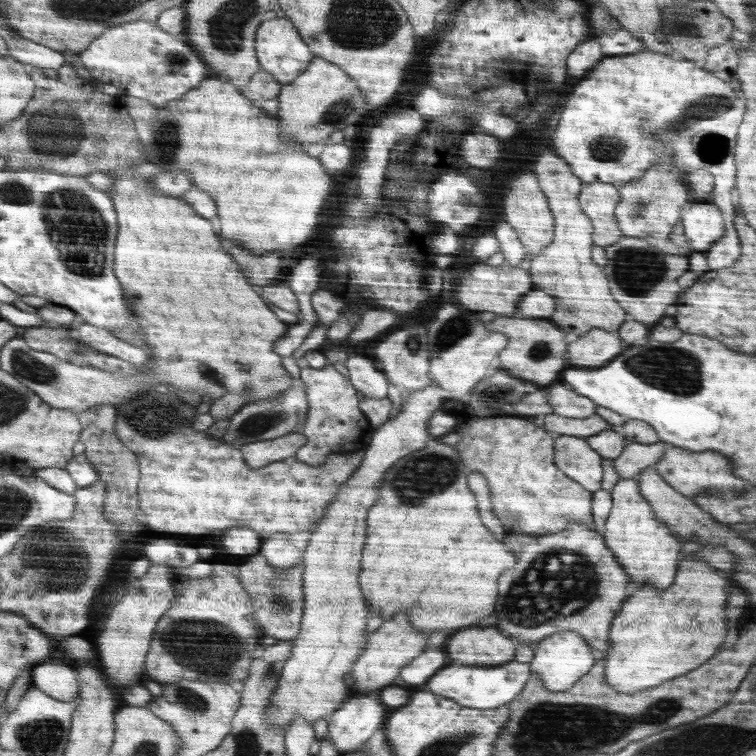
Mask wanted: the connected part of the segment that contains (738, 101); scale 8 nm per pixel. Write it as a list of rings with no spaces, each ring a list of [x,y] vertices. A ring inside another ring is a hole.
[[[649,50],[631,55],[603,57],[591,68],[586,78],[578,81],[574,92],[568,96],[566,106],[564,106],[560,112],[560,120],[553,134],[553,142],[554,146],[556,146],[557,154],[571,165],[576,176],[579,176],[580,179],[584,179],[584,181],[588,181],[588,183],[606,182],[615,183],[617,185],[628,183],[630,180],[640,178],[648,168],[652,168],[652,166],[658,164],[658,162],[662,162],[662,164],[664,164],[664,162],[676,162],[676,166],[684,168],[685,170],[693,171],[702,169],[716,176],[718,186],[712,195],[712,203],[720,208],[720,212],[722,212],[722,216],[724,216],[724,235],[708,249],[708,252],[706,252],[706,262],[708,262],[708,268],[710,268],[710,270],[720,270],[720,268],[732,266],[732,264],[738,260],[738,254],[741,253],[740,237],[738,237],[736,228],[734,228],[737,198],[737,190],[734,186],[736,180],[735,148],[738,143],[740,124],[743,122],[743,119],[746,118],[746,101],[747,97],[744,96],[742,88],[732,88],[730,84],[726,84],[724,80],[720,80],[719,77],[714,76],[712,72],[706,72],[697,62],[688,59],[673,60],[673,58],[670,58],[666,54]]]

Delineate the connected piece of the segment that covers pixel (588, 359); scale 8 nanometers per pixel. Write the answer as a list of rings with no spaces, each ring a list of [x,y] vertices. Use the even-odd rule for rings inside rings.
[[[594,329],[584,337],[579,337],[576,342],[568,344],[568,352],[564,355],[565,365],[582,369],[604,367],[622,352],[622,344],[616,333]]]

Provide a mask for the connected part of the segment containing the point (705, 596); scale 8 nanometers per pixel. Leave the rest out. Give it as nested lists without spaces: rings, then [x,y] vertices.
[[[686,558],[680,566],[680,580],[676,580],[676,584],[672,584],[672,588],[656,594],[654,588],[640,588],[638,592],[633,592],[632,598],[628,600],[626,606],[623,607],[623,610],[616,615],[614,622],[611,626],[611,640],[610,640],[610,649],[603,652],[606,654],[606,661],[604,661],[604,678],[608,684],[615,689],[615,692],[624,692],[624,694],[634,694],[634,692],[642,692],[648,690],[648,688],[654,688],[659,686],[668,680],[676,679],[686,675],[686,672],[694,671],[698,667],[702,667],[704,663],[708,662],[711,658],[714,658],[716,654],[716,648],[720,644],[724,643],[726,639],[726,610],[724,610],[724,602],[726,602],[726,594],[730,590],[730,584],[726,580],[726,576],[710,566],[706,566],[704,562],[698,562],[694,558]]]

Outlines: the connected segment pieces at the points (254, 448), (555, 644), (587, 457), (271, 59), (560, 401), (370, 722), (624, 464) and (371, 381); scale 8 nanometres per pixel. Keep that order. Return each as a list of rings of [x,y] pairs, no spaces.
[[[301,432],[288,433],[278,439],[246,444],[241,449],[244,462],[246,462],[246,466],[250,470],[254,470],[254,468],[258,470],[258,468],[272,464],[272,462],[288,458],[296,454],[298,448],[301,448],[306,443],[303,435]]]
[[[556,632],[548,639],[540,640],[536,644],[535,655],[530,662],[531,674],[548,688],[548,692],[564,692],[571,690],[592,667],[595,666],[597,654],[578,632]]]
[[[572,436],[557,437],[554,440],[554,465],[594,493],[601,489],[602,458],[587,446],[585,440]]]
[[[275,17],[264,21],[263,26],[256,31],[256,52],[262,70],[271,73],[282,85],[298,78],[314,59],[310,46],[300,36],[292,21],[286,17]]]
[[[554,384],[554,386],[550,386],[546,398],[548,398],[548,404],[552,406],[554,414],[566,416],[566,418],[588,418],[597,409],[594,401],[574,392],[570,385]]]
[[[354,694],[327,718],[327,739],[340,754],[358,750],[386,722],[387,708],[376,694]]]
[[[658,442],[652,445],[629,443],[625,450],[614,459],[614,468],[620,478],[632,478],[640,474],[644,467],[654,467],[664,455],[667,444]]]
[[[354,348],[345,350],[348,352],[348,359],[344,364],[348,367],[350,382],[366,399],[385,399],[388,382],[383,372],[375,367],[375,362],[356,353]]]

